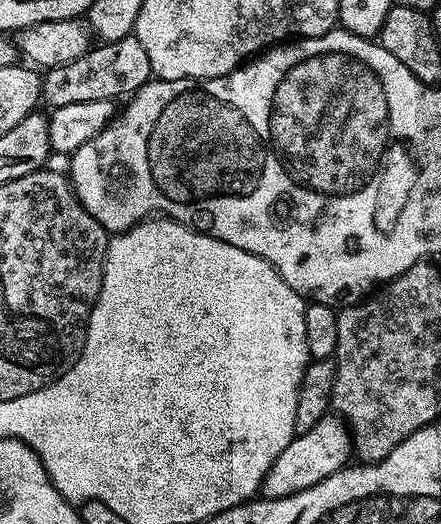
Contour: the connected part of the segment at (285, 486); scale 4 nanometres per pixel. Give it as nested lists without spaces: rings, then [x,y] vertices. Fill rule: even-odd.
[[[327,415],[311,427],[311,431],[296,434],[283,451],[279,451],[279,459],[271,463],[267,475],[263,479],[260,492],[266,498],[286,497],[299,491],[307,491],[315,487],[323,479],[335,475],[335,471],[344,469],[350,464],[353,452],[353,437],[349,434],[349,426],[336,415]]]

